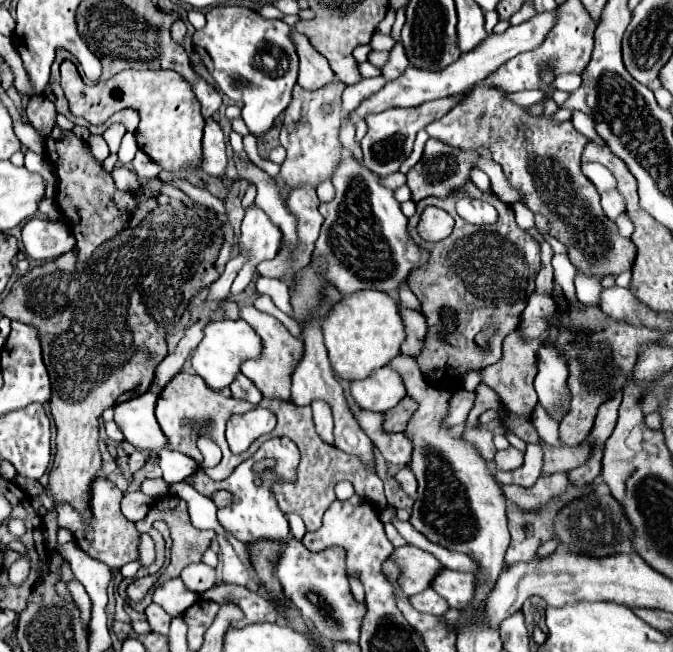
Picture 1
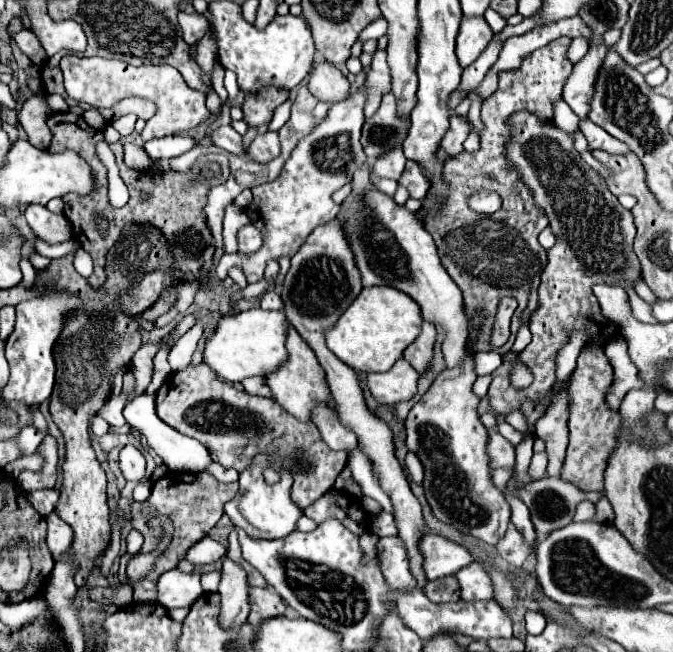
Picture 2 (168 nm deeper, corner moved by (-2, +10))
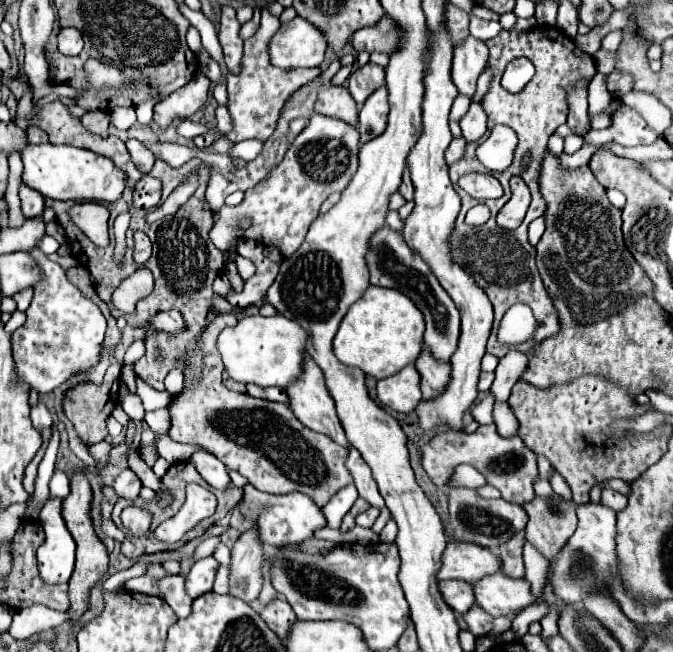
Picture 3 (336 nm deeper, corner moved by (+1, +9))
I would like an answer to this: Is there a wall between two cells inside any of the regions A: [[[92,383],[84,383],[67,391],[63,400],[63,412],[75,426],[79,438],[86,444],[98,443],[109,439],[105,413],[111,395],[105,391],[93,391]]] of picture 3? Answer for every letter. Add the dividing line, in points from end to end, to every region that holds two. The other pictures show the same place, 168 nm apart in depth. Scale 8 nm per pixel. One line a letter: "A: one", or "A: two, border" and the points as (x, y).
A: one

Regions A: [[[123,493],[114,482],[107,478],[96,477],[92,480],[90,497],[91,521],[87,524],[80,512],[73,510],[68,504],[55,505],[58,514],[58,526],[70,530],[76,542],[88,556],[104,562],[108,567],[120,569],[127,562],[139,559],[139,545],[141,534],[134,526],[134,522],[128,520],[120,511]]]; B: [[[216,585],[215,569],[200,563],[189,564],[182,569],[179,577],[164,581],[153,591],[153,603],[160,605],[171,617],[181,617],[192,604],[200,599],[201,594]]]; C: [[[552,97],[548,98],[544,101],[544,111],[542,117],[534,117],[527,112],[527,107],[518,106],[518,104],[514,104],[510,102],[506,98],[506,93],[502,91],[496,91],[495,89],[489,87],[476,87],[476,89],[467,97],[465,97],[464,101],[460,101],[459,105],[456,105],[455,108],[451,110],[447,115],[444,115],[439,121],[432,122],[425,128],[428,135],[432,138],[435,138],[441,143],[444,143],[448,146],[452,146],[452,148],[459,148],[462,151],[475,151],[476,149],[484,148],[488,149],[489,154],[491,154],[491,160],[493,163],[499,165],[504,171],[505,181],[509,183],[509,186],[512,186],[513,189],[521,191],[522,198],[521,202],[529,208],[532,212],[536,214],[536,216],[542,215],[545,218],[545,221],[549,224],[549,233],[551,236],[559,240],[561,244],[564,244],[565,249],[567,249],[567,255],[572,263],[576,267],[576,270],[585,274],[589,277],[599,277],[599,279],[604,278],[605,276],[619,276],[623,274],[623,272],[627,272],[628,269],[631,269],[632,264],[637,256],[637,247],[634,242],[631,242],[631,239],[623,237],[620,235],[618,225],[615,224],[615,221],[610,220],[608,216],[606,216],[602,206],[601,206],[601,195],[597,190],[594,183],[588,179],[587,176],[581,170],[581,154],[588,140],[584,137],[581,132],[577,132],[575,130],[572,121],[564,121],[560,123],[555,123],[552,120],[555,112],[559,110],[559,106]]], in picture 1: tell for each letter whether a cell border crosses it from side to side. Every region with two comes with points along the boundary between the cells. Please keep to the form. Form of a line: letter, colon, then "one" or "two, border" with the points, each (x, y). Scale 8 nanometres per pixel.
A: one
B: two, border (178, 577), (185, 585), (200, 595)
C: one

